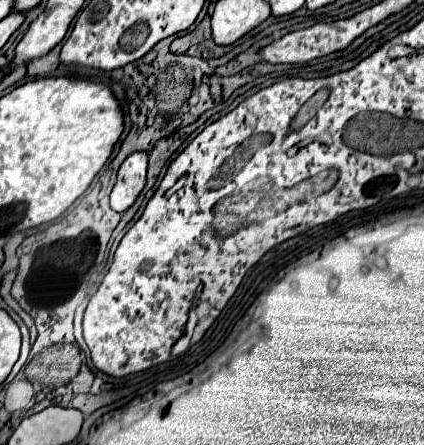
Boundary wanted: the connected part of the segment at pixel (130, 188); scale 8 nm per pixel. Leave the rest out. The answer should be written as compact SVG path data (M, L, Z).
M135 151L121 163L115 187L111 191L111 207L115 211L123 213L127 207L133 205L133 201L141 193L145 185L147 157L149 157L147 151Z

